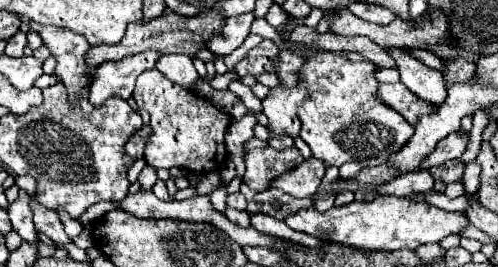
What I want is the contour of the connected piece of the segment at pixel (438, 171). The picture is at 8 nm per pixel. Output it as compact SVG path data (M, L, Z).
M457 158L457 160L447 160L441 166L431 166L429 174L433 176L435 182L451 184L451 182L461 182L463 180L463 170L465 170L465 164Z

